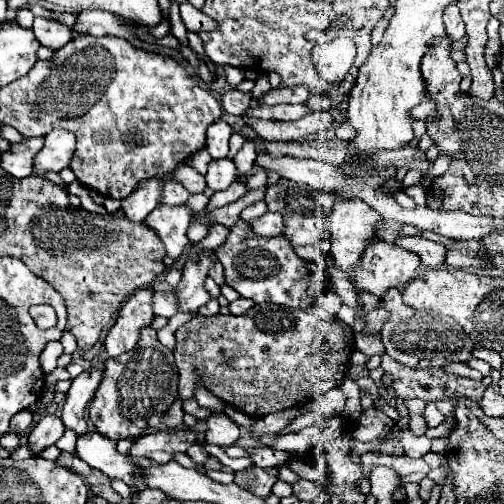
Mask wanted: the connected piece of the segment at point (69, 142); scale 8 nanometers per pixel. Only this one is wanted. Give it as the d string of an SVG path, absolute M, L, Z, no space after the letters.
M53 129L45 135L45 145L33 159L33 171L37 175L43 175L47 171L59 173L71 163L75 151L75 137L69 131Z

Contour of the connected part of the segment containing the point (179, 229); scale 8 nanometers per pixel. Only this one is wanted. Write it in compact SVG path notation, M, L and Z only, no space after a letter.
M159 205L155 207L149 217L145 217L145 225L157 233L157 237L163 241L167 255L173 261L179 261L183 255L189 239L187 239L187 227L191 221L191 211L185 205L179 207L167 207Z

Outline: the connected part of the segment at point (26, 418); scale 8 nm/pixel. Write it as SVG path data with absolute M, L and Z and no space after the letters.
M24 409L12 417L10 431L22 434L33 422L33 413L29 409Z

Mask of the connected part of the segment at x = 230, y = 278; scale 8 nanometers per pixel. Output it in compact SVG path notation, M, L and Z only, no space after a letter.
M237 221L229 229L225 243L215 249L215 255L225 267L225 283L241 297L253 299L255 303L277 303L307 309L315 303L317 293L325 285L325 271L313 261L299 259L285 237L279 235L269 239L255 235L245 221Z

